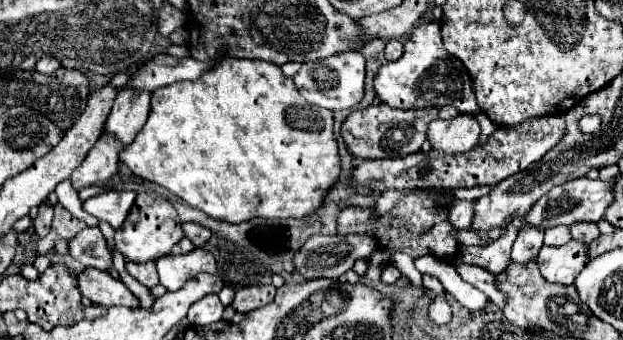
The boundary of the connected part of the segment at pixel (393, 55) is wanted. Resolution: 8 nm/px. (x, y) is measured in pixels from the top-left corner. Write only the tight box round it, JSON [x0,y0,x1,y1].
[386,40,402,60]

